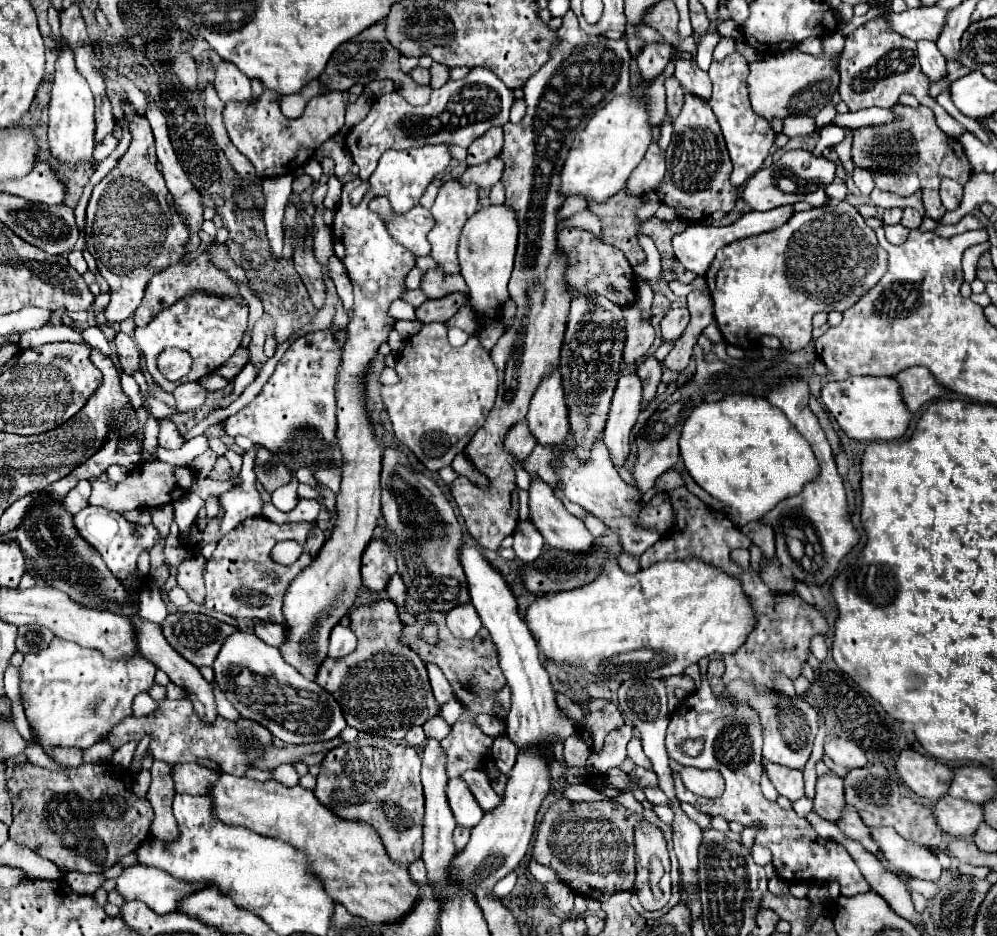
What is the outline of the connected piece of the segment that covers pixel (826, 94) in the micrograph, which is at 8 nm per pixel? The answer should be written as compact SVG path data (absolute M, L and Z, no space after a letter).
M832 33L822 39L824 43L824 55L812 57L808 53L802 53L798 49L790 49L786 53L776 53L766 57L766 61L754 61L750 63L750 75L748 75L748 95L750 105L756 115L772 123L772 119L786 119L796 115L808 115L816 117L818 111L830 101L832 93L838 89L838 71L832 63L834 55L842 53L844 37L842 33Z

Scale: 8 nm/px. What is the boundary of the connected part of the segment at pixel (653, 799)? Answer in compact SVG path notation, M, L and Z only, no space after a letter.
M648 788L645 791L646 799L654 805L670 805L668 798L659 788Z

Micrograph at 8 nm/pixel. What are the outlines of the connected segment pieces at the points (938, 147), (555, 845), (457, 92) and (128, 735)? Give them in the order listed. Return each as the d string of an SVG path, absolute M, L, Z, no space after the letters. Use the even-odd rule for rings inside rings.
M894 105L894 113L898 121L882 125L882 127L862 127L854 131L852 143L852 159L856 165L864 169L912 169L918 173L922 183L922 193L926 193L924 207L930 219L940 219L946 213L944 205L938 197L940 177L954 177L962 185L970 179L972 169L960 147L960 143L952 137L946 137L942 129L936 125L936 117L928 107L904 107Z
M556 799L540 823L532 857L542 865L552 867L560 875L564 885L570 885L570 889L574 889L580 895L590 895L590 893L610 895L614 891L632 891L632 907L645 919L659 919L668 912L670 907L680 902L679 863L674 853L670 825L662 823L653 810L644 810L643 815L638 815L638 813L630 813L620 803L614 803L614 801L574 803L568 799ZM643 821L662 829L671 860L672 897L668 905L660 911L645 910L638 895L632 891L636 877L634 825ZM620 871L628 871L630 875L622 879Z
M474 67L464 79L448 79L440 89L432 89L430 101L422 107L410 105L398 91L378 95L366 115L346 137L346 147L360 169L360 179L368 179L380 155L386 149L410 149L434 143L456 143L470 147L470 143L486 133L490 127L508 123L508 111L514 101L512 91L490 69Z
M188 697L184 699L162 699L158 701L158 709L144 715L128 715L124 717L114 729L102 737L102 741L110 743L114 749L120 749L128 741L140 741L144 737L150 737L148 751L156 761L166 763L198 763L208 769L216 769L222 773L234 773L244 775L256 759L262 757L266 747L272 745L270 731L260 725L258 721L240 717L236 721L228 721L224 717L216 717L214 723L202 723L200 717L194 711L194 705Z

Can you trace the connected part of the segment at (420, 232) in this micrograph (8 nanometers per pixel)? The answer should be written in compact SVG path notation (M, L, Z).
M374 197L370 201L370 211L378 213L386 221L388 233L396 243L412 251L414 255L428 255L430 243L426 241L426 233L434 227L434 219L430 211L414 205L410 211L398 215L386 197Z

